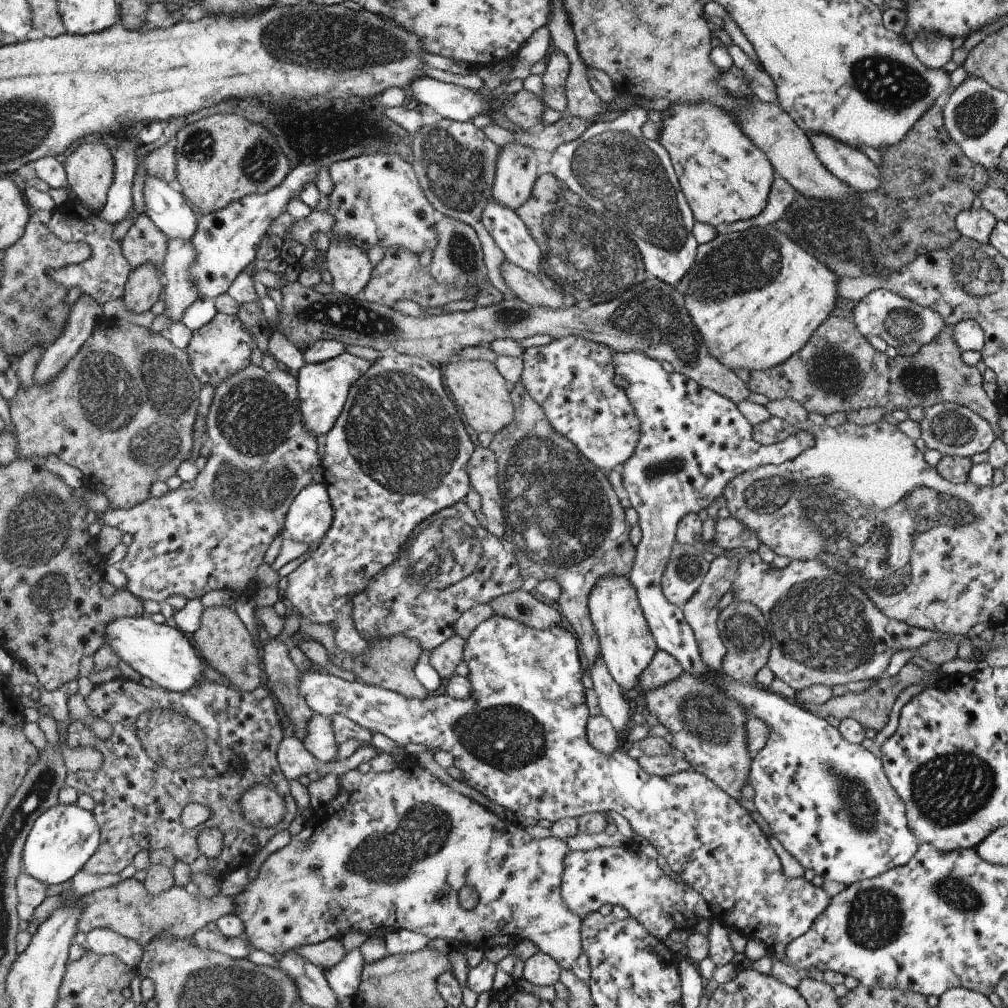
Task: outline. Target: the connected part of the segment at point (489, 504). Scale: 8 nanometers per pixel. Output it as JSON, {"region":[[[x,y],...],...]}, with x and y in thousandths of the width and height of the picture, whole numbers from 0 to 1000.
{"region":[[[472,443],[464,456],[462,466],[467,481],[476,490],[477,507],[482,512],[482,526],[495,535],[499,534],[501,516],[491,450],[485,443]]]}

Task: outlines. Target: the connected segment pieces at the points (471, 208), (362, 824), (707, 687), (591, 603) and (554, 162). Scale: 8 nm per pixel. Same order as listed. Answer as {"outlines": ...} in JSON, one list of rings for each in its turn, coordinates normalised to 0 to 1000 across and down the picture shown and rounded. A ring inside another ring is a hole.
{"outlines":[[[[440,116],[431,123],[419,124],[419,127],[414,129],[405,141],[411,155],[411,161],[408,164],[425,200],[441,214],[457,218],[470,226],[480,250],[484,278],[490,286],[498,290],[500,297],[510,296],[511,292],[502,284],[498,276],[498,268],[496,268],[498,260],[502,257],[501,252],[494,246],[492,239],[478,222],[478,210],[489,196],[492,163],[494,163],[494,153],[498,145],[486,137],[483,129],[472,126],[467,120],[456,121]]],[[[405,754],[405,762],[395,760],[385,766],[374,767],[366,765],[358,767],[350,763],[335,771],[335,786],[333,791],[325,796],[317,815],[313,820],[301,819],[296,827],[289,829],[288,836],[273,846],[258,859],[256,870],[243,880],[242,884],[230,890],[232,893],[232,907],[240,913],[246,934],[256,942],[266,946],[282,946],[298,938],[317,937],[328,931],[336,931],[344,925],[357,924],[368,929],[389,923],[407,923],[413,927],[421,927],[425,933],[440,931],[448,936],[449,940],[464,938],[478,941],[479,943],[493,940],[494,938],[509,938],[519,933],[526,933],[534,938],[540,946],[545,946],[558,961],[566,962],[569,954],[577,948],[577,914],[573,907],[569,907],[558,893],[557,875],[560,863],[560,851],[564,847],[564,839],[561,833],[550,829],[540,832],[532,832],[511,814],[498,813],[480,800],[466,793],[456,786],[448,783],[444,778],[439,778],[437,773],[430,770],[417,758],[409,758]],[[460,879],[468,879],[475,887],[475,895],[468,903],[459,902],[454,895],[454,885]]],[[[678,667],[671,675],[645,685],[640,691],[641,702],[653,716],[666,727],[666,742],[677,746],[685,763],[698,768],[722,790],[736,791],[736,782],[744,774],[744,759],[747,753],[742,746],[740,734],[740,702],[724,694],[710,679],[692,675],[690,671]]],[[[623,570],[597,571],[584,589],[583,603],[603,667],[617,685],[634,685],[635,671],[654,643],[633,597],[631,583],[623,575]]],[[[627,107],[608,121],[592,120],[567,141],[556,143],[546,157],[547,172],[573,192],[578,200],[590,210],[596,210],[606,221],[613,223],[633,244],[635,256],[643,274],[651,275],[661,282],[671,282],[683,272],[688,262],[693,243],[688,233],[689,216],[677,190],[663,150],[654,139],[642,138],[636,130],[643,119],[642,109]]]]}

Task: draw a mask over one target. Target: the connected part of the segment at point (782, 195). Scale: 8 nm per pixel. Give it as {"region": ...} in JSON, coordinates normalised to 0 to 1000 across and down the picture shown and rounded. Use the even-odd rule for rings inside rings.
{"region":[[[770,175],[764,188],[764,196],[760,206],[744,218],[734,218],[734,220],[722,222],[722,228],[726,231],[735,230],[747,224],[760,224],[771,220],[774,215],[778,214],[780,206],[790,196],[791,191],[789,187],[786,187],[786,184],[782,183],[776,175]]]}

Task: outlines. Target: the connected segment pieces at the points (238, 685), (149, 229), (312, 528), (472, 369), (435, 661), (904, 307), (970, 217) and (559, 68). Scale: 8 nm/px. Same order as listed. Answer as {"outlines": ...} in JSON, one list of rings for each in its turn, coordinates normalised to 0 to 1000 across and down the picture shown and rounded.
{"outlines":[[[[224,601],[201,604],[198,623],[192,627],[191,632],[201,656],[219,669],[221,678],[240,687],[248,687],[258,679],[260,665],[256,643],[252,641],[248,627],[242,623],[234,607]]],[[[143,211],[133,219],[120,238],[120,247],[132,268],[145,260],[151,260],[159,267],[160,275],[163,272],[165,244],[167,244],[166,234],[159,230],[155,222]]],[[[308,479],[291,497],[282,522],[283,533],[292,538],[315,541],[326,528],[330,514],[325,484],[320,479]]],[[[450,355],[439,364],[442,383],[450,393],[451,401],[456,403],[456,411],[474,431],[492,431],[510,415],[507,389],[502,385],[502,376],[494,369],[491,361],[472,356]]],[[[450,629],[427,647],[427,661],[435,666],[438,673],[446,673],[452,661],[460,655],[461,635],[456,629]]],[[[877,287],[865,288],[859,296],[852,298],[847,305],[845,315],[855,333],[859,335],[871,333],[878,337],[881,343],[887,343],[893,352],[897,353],[906,352],[917,341],[925,339],[938,322],[931,310]]],[[[962,205],[960,208],[954,208],[947,216],[947,223],[953,234],[963,236],[970,242],[980,242],[984,227],[989,220],[980,208],[976,205],[970,207]]],[[[552,49],[544,58],[538,76],[540,83],[540,95],[538,99],[543,106],[563,112],[563,101],[561,83],[565,71],[565,60],[560,52]]]]}

